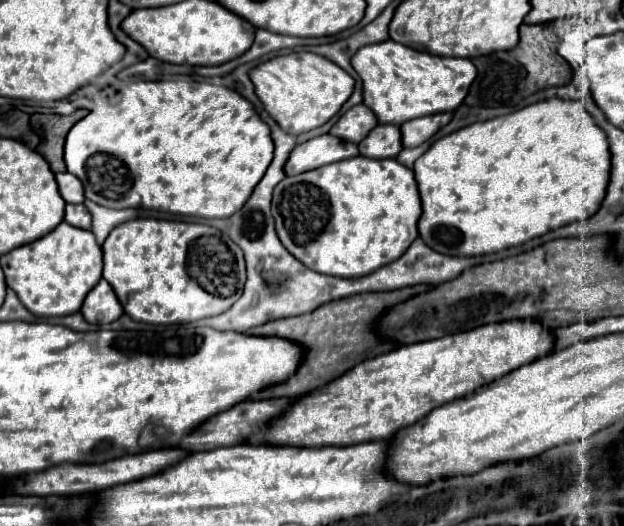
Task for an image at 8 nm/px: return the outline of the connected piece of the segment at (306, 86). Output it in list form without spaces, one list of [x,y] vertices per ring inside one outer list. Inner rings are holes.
[[[295,52],[271,58],[251,70],[255,94],[263,102],[269,116],[289,134],[309,132],[331,120],[353,94],[355,80],[331,60],[313,52]]]

